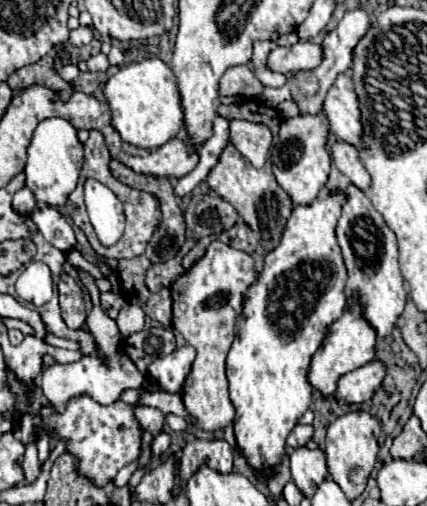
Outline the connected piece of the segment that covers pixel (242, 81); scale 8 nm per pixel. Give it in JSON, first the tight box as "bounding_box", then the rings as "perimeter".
{"bounding_box":[218,66,262,98],"perimeter":[[[232,66],[224,72],[224,76],[220,78],[220,86],[218,92],[220,96],[246,96],[246,98],[254,98],[262,94],[262,84],[260,80],[254,76],[254,72],[248,66]]]}

